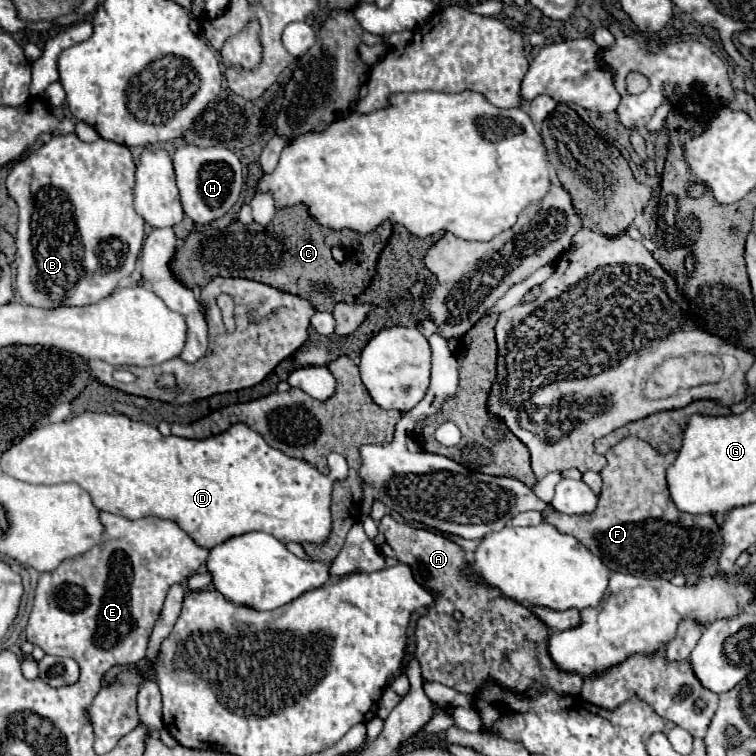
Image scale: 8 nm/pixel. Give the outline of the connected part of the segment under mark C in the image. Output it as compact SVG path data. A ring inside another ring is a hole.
M296 204L290 208L282 208L276 212L274 220L266 226L260 226L256 222L242 224L240 220L230 222L226 226L208 226L204 230L190 232L184 238L184 244L176 250L176 256L172 260L174 274L186 284L192 286L206 286L214 276L234 276L234 278L250 278L262 284L268 284L272 288L278 288L288 294L296 294L304 300L308 300L316 310L320 312L332 312L338 302L354 302L356 296L360 296L376 276L376 264L378 258L388 244L392 236L392 224L384 222L382 228L376 228L374 232L366 236L358 236L356 232L330 232L318 222L310 220L308 212L304 210L304 204ZM334 246L342 246L346 250L344 262L336 262L330 254Z

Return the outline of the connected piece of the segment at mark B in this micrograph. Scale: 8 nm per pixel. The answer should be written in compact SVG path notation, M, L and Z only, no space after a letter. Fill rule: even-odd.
M76 134L52 136L48 144L12 168L6 188L20 208L16 292L24 304L50 310L60 306L88 306L108 298L118 288L120 274L134 270L144 242L144 220L134 210L134 184L136 160L126 146L104 138L86 144Z

